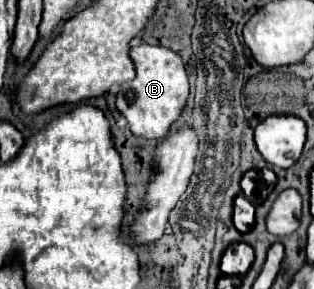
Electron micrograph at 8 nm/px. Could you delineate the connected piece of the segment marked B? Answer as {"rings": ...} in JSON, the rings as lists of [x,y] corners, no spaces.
{"rings":[[[135,45],[131,47],[131,57],[135,61],[137,77],[119,87],[117,109],[129,121],[131,131],[143,139],[163,139],[169,135],[171,125],[181,117],[187,97],[189,97],[189,79],[179,53],[167,47],[155,45]]]}

